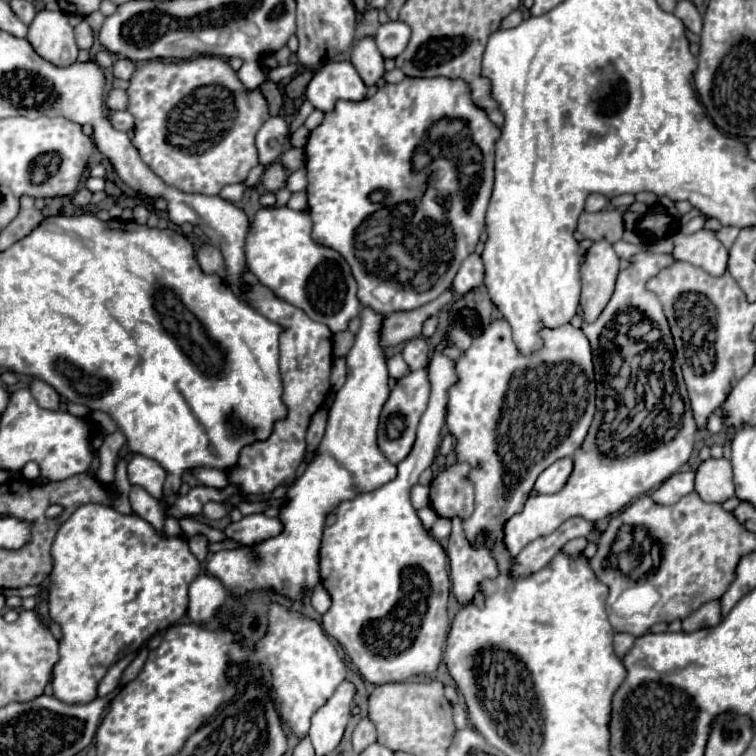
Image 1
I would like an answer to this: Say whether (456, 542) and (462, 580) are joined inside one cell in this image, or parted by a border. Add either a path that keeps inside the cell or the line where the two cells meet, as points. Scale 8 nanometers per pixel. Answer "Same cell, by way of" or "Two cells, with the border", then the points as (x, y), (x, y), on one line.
Same cell, by way of (455, 561)

